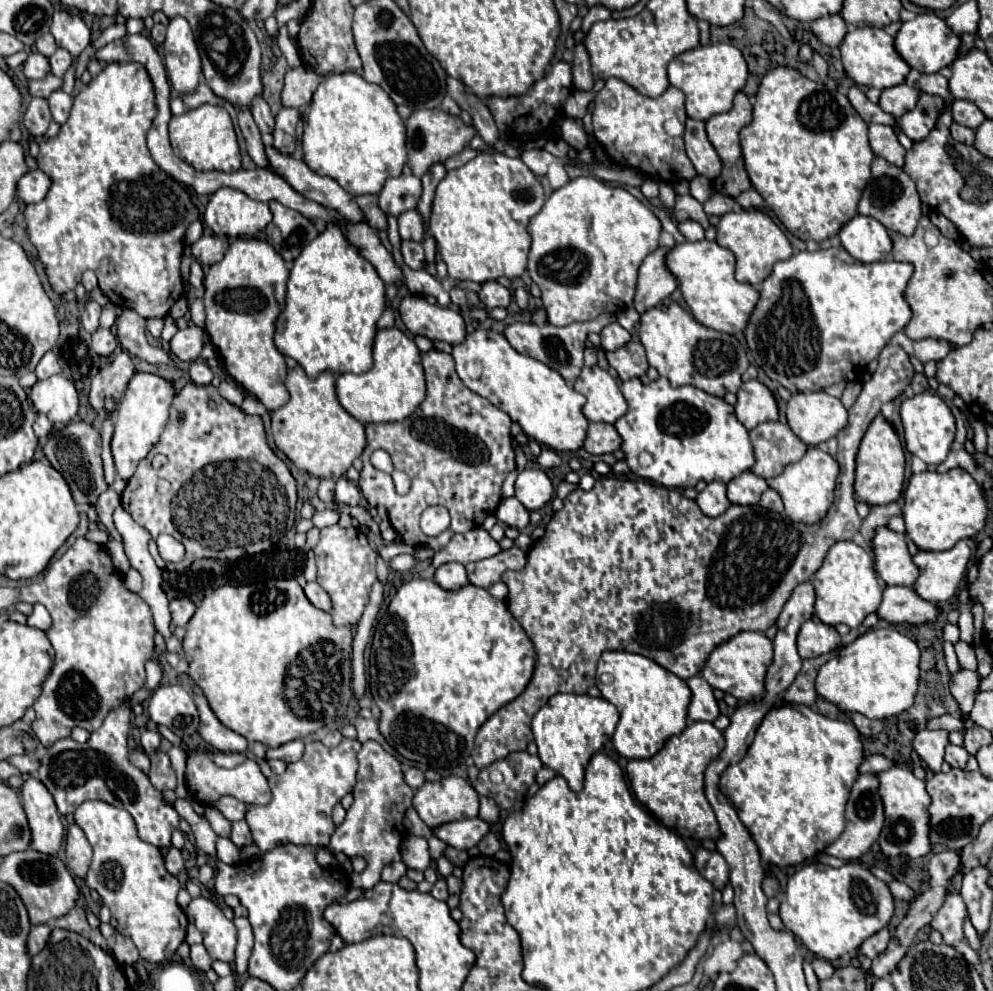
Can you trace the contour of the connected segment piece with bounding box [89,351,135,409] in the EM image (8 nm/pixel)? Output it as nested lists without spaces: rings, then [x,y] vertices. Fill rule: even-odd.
[[[117,351],[111,363],[105,369],[101,369],[91,383],[91,393],[89,393],[91,407],[101,409],[105,397],[113,397],[115,401],[119,401],[133,373],[135,369],[133,369],[131,355],[127,351]]]

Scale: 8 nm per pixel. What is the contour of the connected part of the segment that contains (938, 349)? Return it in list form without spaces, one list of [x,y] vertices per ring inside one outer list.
[[[921,339],[921,341],[915,341],[915,343],[913,343],[913,349],[915,349],[915,357],[917,357],[921,363],[941,361],[941,359],[951,351],[949,343],[937,341],[937,339]]]

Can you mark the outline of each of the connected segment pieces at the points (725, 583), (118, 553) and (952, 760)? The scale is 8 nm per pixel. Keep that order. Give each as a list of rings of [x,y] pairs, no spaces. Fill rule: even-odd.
[[[887,345],[879,355],[877,371],[863,385],[861,395],[849,409],[849,423],[837,433],[839,475],[835,501],[819,523],[793,523],[783,513],[771,513],[759,505],[731,505],[719,517],[707,517],[693,499],[687,499],[677,489],[617,477],[601,477],[591,491],[577,489],[569,493],[563,509],[549,521],[545,535],[527,551],[527,565],[521,571],[503,573],[503,583],[509,589],[507,607],[533,641],[537,663],[527,689],[481,725],[475,737],[475,749],[479,751],[473,753],[475,765],[483,769],[513,751],[525,751],[533,741],[529,723],[537,709],[557,693],[587,693],[595,685],[595,667],[603,651],[623,649],[639,653],[675,673],[679,679],[687,679],[701,671],[711,649],[719,643],[739,631],[765,631],[775,625],[795,585],[813,577],[827,549],[835,541],[853,539],[859,531],[861,519],[855,511],[853,491],[859,443],[869,423],[879,415],[881,405],[901,395],[911,377],[913,367],[907,353],[897,345]]]
[[[109,539],[109,541],[107,541],[107,545],[105,545],[105,549],[107,549],[107,553],[109,553],[109,557],[111,557],[113,565],[115,565],[115,569],[117,569],[121,575],[125,575],[125,573],[129,571],[129,567],[131,567],[131,565],[129,565],[129,561],[127,561],[125,553],[123,553],[123,543]]]
[[[947,745],[947,749],[945,749],[945,761],[947,761],[951,767],[963,769],[965,763],[967,763],[967,759],[969,759],[969,753],[967,753],[963,747]]]

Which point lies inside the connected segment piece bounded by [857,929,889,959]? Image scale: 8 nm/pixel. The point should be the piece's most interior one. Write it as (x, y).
(876, 943)

